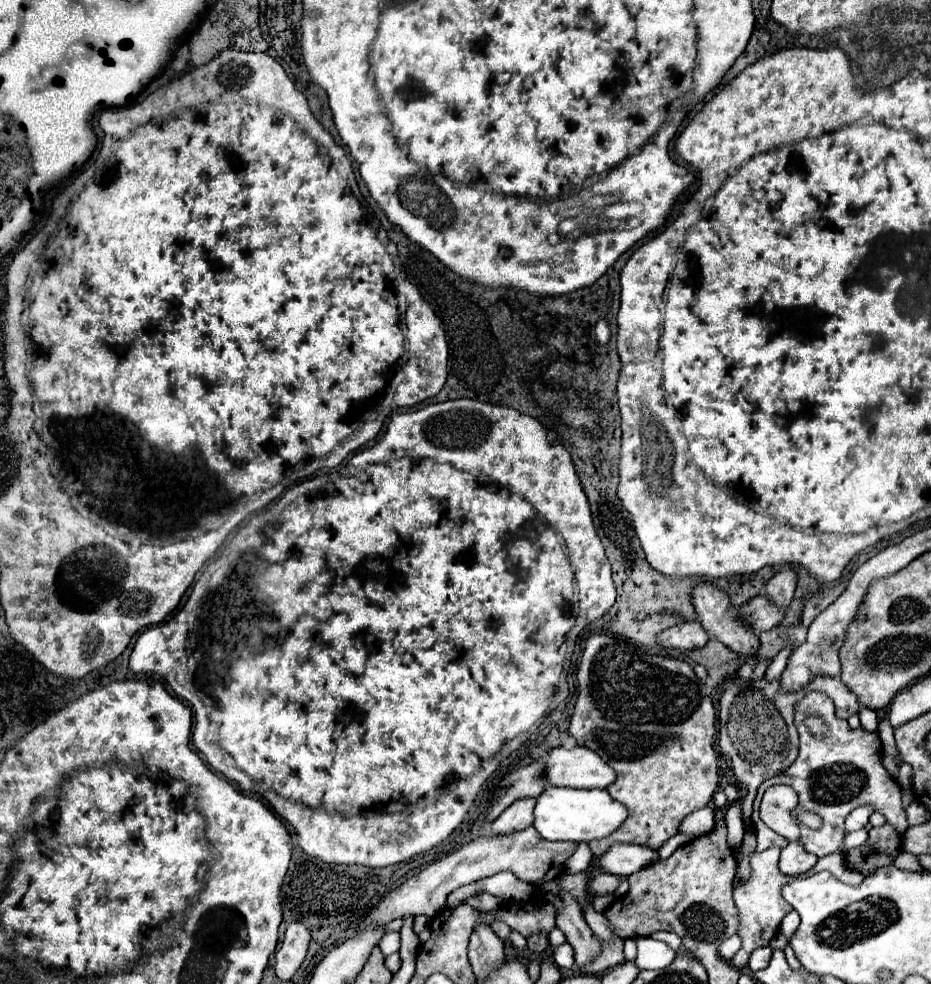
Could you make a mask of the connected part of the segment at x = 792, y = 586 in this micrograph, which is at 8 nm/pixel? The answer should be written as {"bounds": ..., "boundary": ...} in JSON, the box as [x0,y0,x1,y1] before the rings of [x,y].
{"bounds":[766,568,796,606],"boundary":[[[784,568],[780,570],[778,574],[774,574],[770,578],[770,582],[766,584],[766,594],[770,596],[770,600],[778,606],[788,606],[792,602],[792,596],[794,596],[794,590],[796,590],[796,572],[790,570],[790,568]]]}

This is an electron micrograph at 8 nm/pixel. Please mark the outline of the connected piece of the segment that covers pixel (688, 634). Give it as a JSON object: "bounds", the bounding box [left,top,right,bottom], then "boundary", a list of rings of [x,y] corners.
{"bounds":[658,620,708,650],"boundary":[[[698,620],[676,624],[658,636],[658,644],[666,650],[694,650],[706,646],[706,642],[708,634]]]}

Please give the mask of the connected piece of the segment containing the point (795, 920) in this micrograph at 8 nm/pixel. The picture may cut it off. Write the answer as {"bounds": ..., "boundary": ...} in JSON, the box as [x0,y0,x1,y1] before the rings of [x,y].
{"bounds":[780,910,800,940],"boundary":[[[792,910],[792,912],[782,920],[782,924],[780,924],[780,932],[786,936],[786,940],[790,940],[792,932],[796,932],[798,924],[800,924],[800,916]]]}

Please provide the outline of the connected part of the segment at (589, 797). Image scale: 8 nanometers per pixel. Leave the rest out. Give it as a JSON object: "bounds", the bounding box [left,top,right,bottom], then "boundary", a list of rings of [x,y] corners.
{"bounds":[534,788,628,842],"boundary":[[[544,788],[536,798],[534,828],[546,840],[590,842],[612,834],[628,816],[628,810],[610,798],[606,790],[574,790],[574,788]]]}

